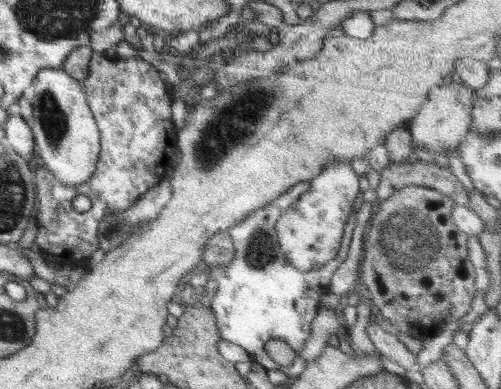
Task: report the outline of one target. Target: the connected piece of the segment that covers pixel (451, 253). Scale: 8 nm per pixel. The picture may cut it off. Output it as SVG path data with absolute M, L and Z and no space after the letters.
M416 185L405 186L405 188L398 190L393 196L390 196L390 198L380 205L379 212L376 215L372 214L372 218L370 218L369 225L366 227L366 232L364 233L360 280L358 282L362 282L367 286L368 290L370 290L373 304L376 308L380 309L379 316L381 318L388 319L401 334L408 334L408 336L418 338L422 341L426 336L434 336L434 334L442 331L449 322L469 317L471 310L470 303L478 292L474 285L474 265L472 265L472 262L468 259L468 247L466 247L469 236L465 232L458 230L458 227L454 225L452 216L454 206L457 206L456 202L454 202L450 196L441 194L432 188Z

